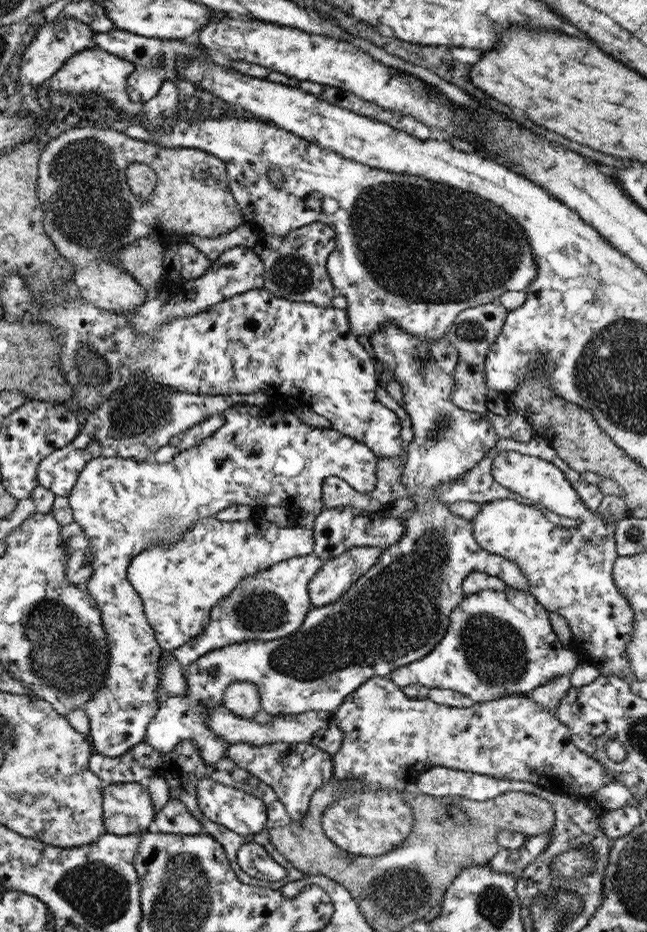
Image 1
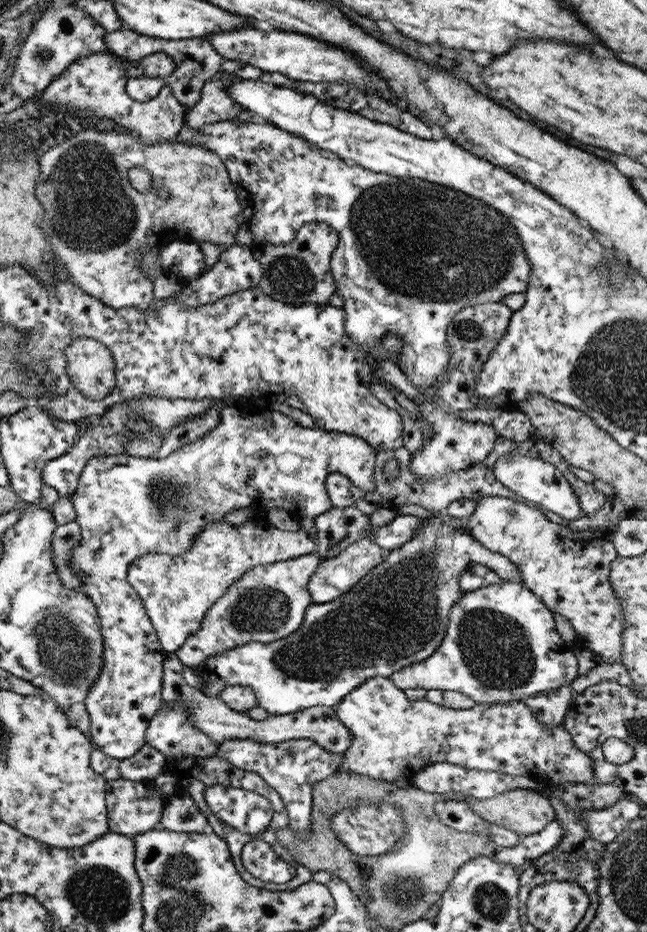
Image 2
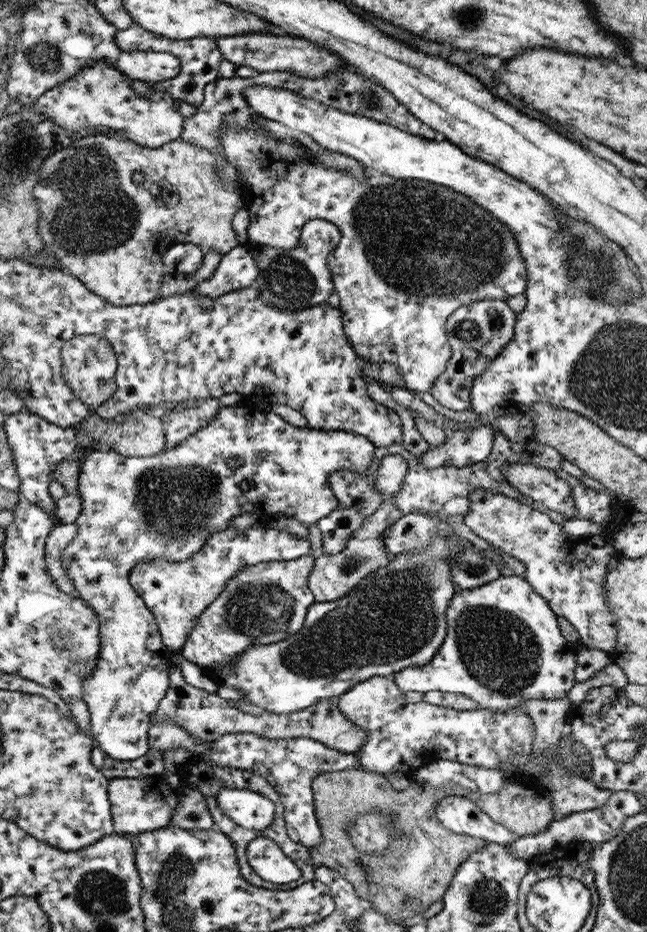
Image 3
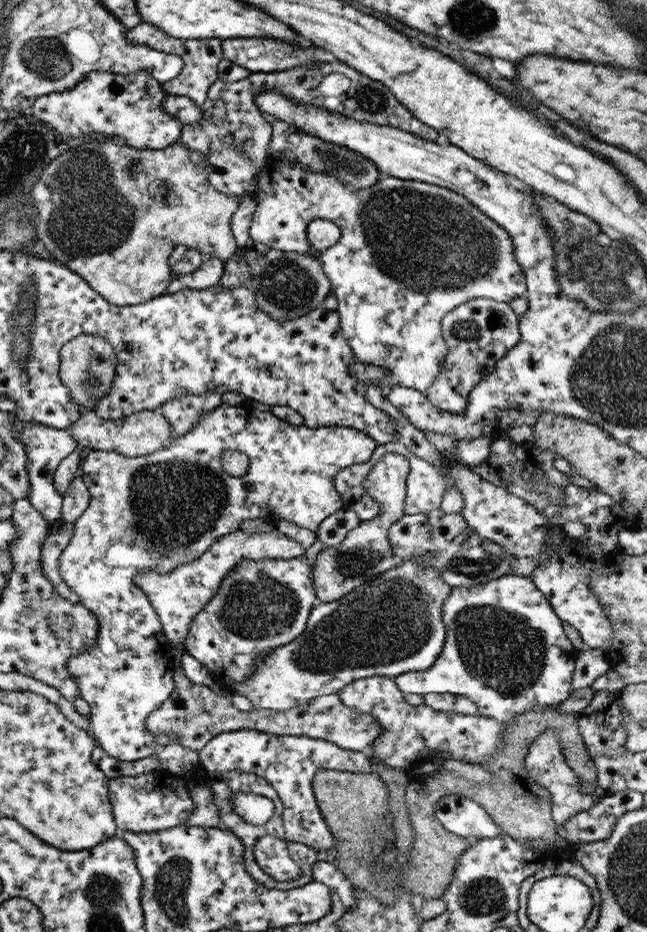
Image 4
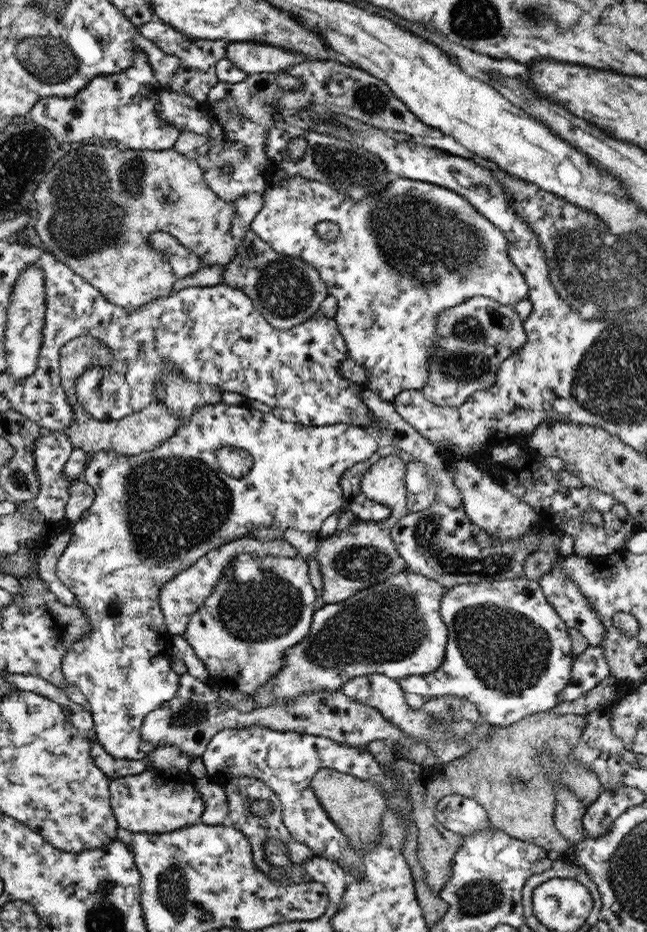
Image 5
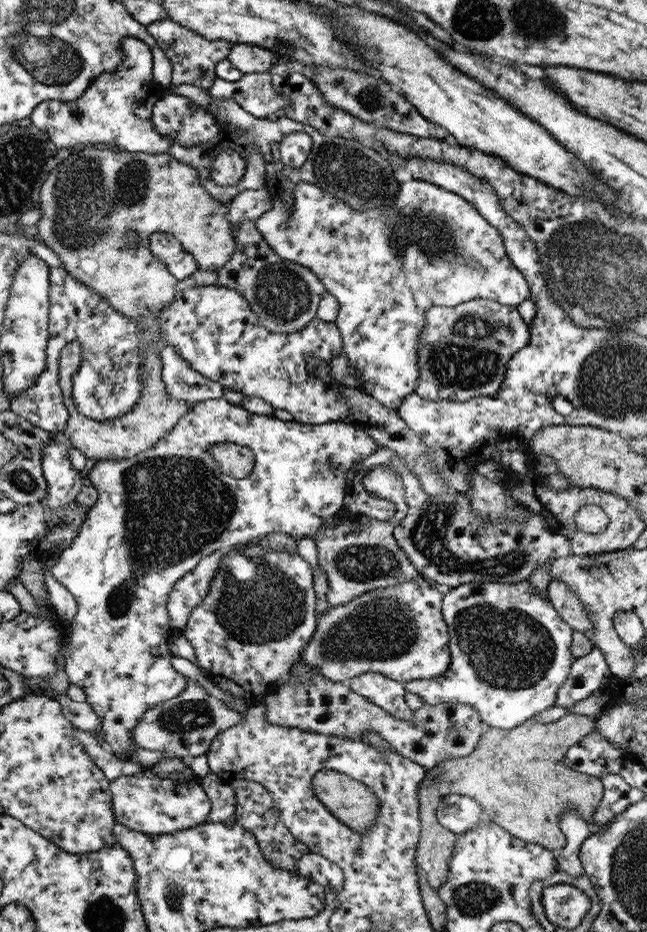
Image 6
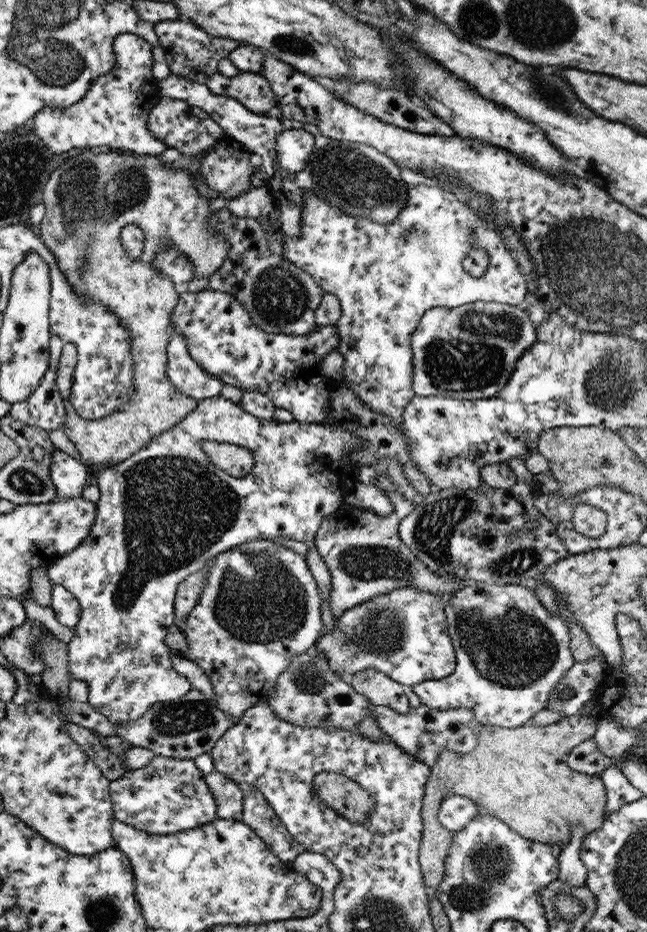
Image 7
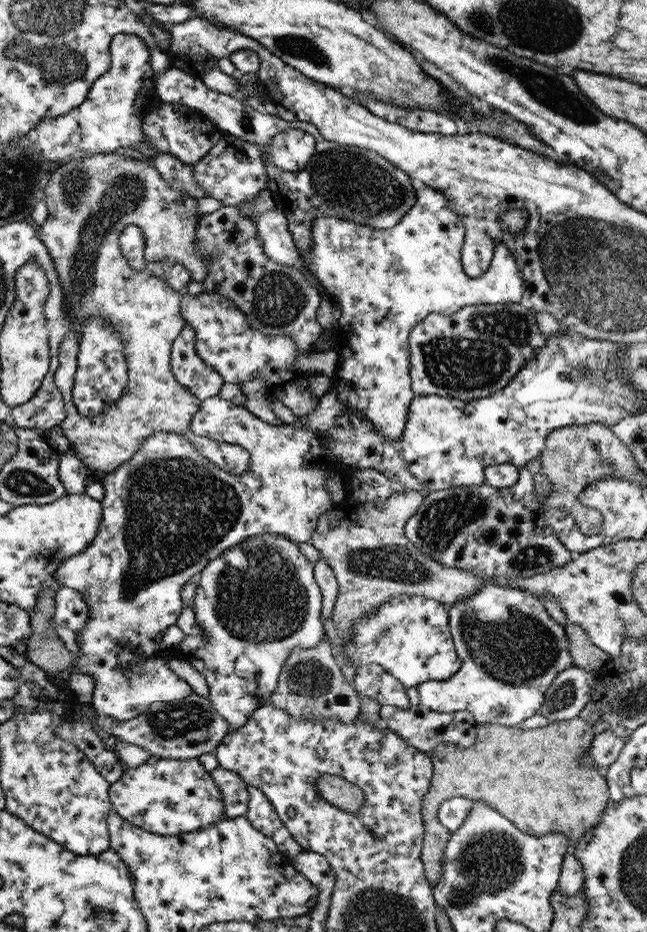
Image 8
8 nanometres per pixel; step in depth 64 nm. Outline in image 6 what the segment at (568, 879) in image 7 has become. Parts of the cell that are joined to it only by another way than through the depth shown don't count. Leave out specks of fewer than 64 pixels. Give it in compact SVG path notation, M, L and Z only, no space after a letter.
M565 808L559 816L559 829L566 844L557 852L556 864L558 870L573 878L583 877L584 869L578 860L578 851L587 837L591 834L591 826L583 822L575 810Z

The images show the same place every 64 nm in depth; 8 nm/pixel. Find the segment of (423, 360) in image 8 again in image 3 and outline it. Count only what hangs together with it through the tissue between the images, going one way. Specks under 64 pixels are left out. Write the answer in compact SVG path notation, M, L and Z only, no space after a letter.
M478 300L455 309L445 319L444 333L450 346L450 357L444 372L439 375L428 391L443 408L461 412L469 408L470 389L478 376L513 338L515 313L500 300Z

